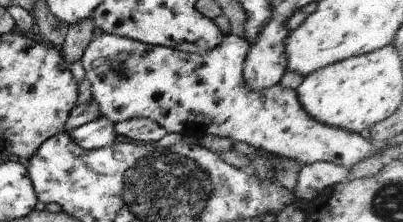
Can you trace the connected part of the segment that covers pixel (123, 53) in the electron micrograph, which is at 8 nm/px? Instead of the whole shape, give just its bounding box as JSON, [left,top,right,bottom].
[79,33,384,170]

